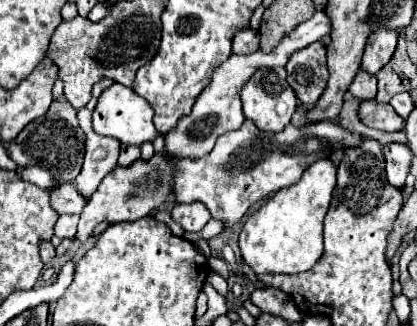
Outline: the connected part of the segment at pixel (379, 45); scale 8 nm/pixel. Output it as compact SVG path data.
M379 29L379 31L371 33L371 37L367 39L367 47L365 47L365 55L363 55L363 61L361 61L361 69L365 69L367 73L375 75L383 65L387 65L387 61L395 53L397 39L399 39L399 31L397 29Z

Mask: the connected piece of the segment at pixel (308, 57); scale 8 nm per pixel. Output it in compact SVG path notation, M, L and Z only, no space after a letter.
M323 43L307 45L295 51L287 65L287 83L293 87L303 105L315 105L323 95L329 79L327 49Z

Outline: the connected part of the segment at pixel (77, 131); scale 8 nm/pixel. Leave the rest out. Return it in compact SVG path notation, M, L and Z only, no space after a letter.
M55 99L47 111L47 115L31 121L23 127L23 131L9 143L3 143L7 155L23 167L37 165L57 179L57 183L75 181L83 165L83 149L85 149L85 135L77 123L75 109L67 99Z

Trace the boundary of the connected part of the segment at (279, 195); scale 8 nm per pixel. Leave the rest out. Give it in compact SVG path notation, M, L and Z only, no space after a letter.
M319 159L309 165L295 185L279 189L243 225L239 235L241 255L251 269L261 273L303 273L309 271L323 253L323 219L337 185L337 165Z

